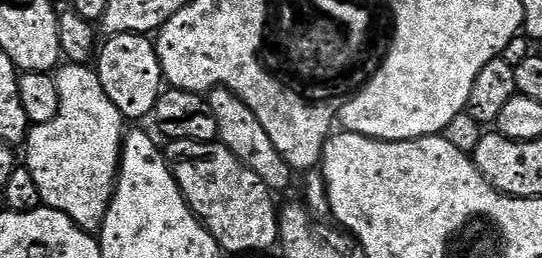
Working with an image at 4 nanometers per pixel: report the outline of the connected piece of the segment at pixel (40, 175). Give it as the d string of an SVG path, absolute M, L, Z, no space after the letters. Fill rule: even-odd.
M64 64L54 77L60 97L58 116L29 129L26 167L38 186L43 205L70 216L83 230L96 232L116 188L126 119L114 108L110 96L102 92L102 84L91 65Z

